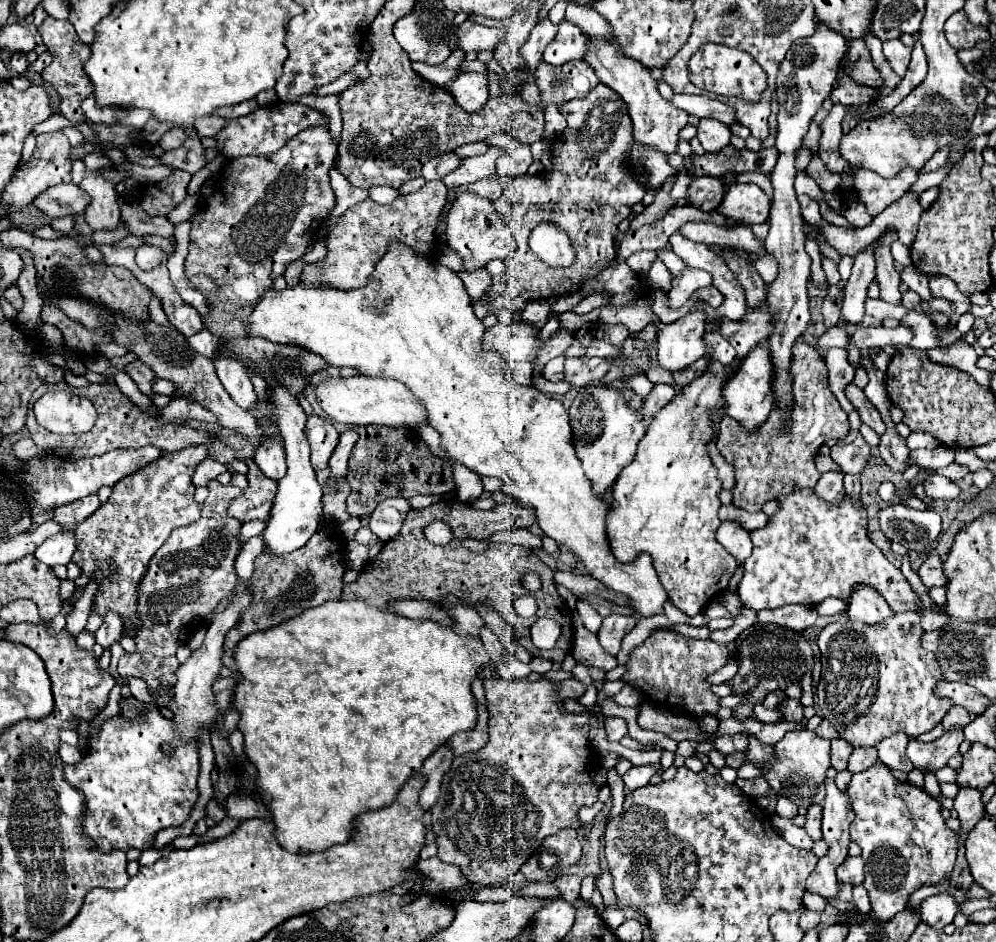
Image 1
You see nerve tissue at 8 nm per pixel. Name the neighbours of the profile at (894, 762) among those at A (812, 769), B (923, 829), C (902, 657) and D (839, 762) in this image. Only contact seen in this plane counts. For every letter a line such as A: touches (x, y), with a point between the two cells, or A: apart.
A: apart
B: touches (883, 763)
C: touches (892, 734)
D: apart

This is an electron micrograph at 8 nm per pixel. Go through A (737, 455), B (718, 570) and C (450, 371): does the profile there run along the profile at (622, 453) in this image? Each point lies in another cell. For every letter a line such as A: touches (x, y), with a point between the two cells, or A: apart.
A: apart
B: touches (632, 459)
C: touches (579, 458)

